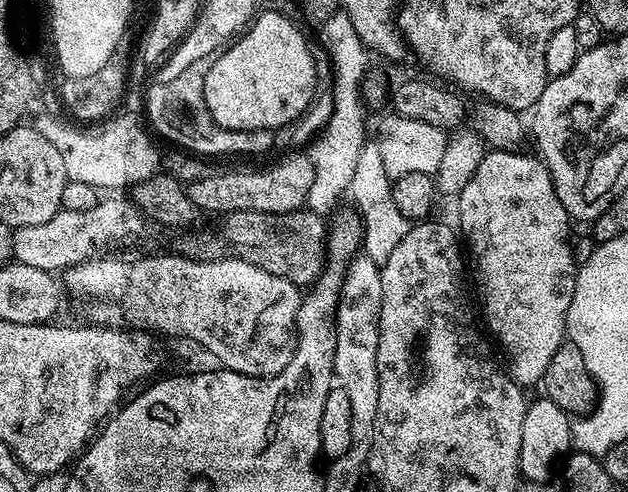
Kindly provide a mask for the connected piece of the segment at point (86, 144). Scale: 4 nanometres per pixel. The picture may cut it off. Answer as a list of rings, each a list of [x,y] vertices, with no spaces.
[[[131,86],[125,93],[125,103],[121,111],[112,115],[102,126],[70,128],[51,116],[43,116],[37,121],[37,127],[41,134],[45,134],[45,138],[53,142],[53,146],[57,146],[57,154],[61,154],[61,162],[65,162],[68,180],[89,182],[89,186],[100,190],[127,190],[142,180],[150,180],[160,171],[159,152],[151,141],[152,133],[145,127],[144,112],[144,93]]]

